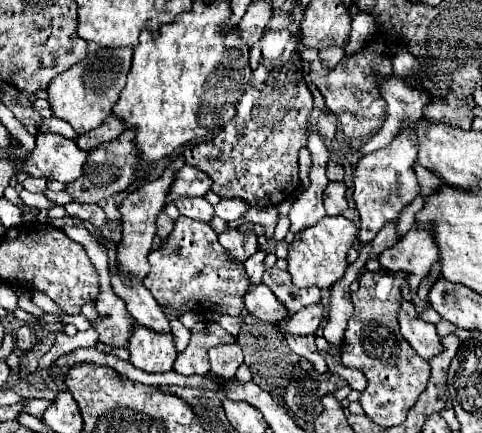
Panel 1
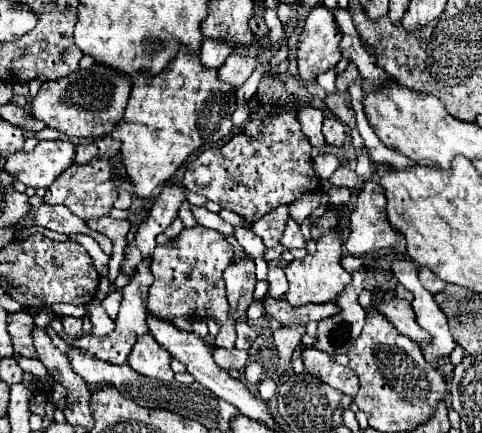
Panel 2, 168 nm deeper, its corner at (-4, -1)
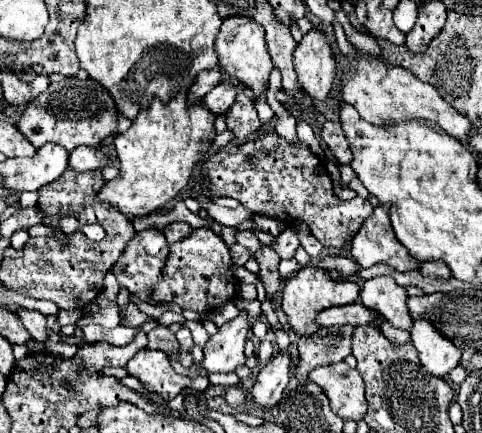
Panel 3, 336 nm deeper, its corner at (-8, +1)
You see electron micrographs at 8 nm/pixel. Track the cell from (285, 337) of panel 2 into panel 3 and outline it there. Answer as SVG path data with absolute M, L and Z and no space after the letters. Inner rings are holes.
M276 354L258 374L258 380L250 392L254 410L266 412L274 404L280 402L286 386L288 386L288 368L290 368L290 356L288 354Z

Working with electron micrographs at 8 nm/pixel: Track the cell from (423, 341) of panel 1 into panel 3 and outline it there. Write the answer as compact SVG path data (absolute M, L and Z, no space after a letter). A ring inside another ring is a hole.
M376 276L370 280L364 280L360 290L360 302L382 314L392 326L410 330L412 318L406 308L406 290L394 282L392 276Z

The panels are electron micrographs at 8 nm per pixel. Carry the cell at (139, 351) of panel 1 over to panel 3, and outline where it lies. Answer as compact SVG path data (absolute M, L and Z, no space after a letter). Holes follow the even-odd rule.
M142 350L128 364L126 370L130 376L138 378L140 384L160 396L164 402L174 400L184 388L204 392L208 388L208 378L202 376L182 376L178 374L168 360L168 354L160 350Z

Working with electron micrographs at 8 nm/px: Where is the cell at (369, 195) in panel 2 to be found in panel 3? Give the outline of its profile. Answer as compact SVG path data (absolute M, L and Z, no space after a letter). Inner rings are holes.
M384 204L374 208L374 214L352 238L350 254L360 264L360 268L370 268L378 262L384 262L396 268L398 272L406 272L406 270L420 270L422 264L410 252L406 252L406 248L396 240L390 224L388 206Z

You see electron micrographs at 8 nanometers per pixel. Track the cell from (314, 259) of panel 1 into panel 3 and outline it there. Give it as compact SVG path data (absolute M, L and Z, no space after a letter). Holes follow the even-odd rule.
M302 268L296 272L292 278L286 280L282 288L282 310L286 314L288 326L298 334L298 336L310 336L320 330L320 324L316 324L318 312L330 308L330 306L346 306L358 300L358 284L338 284L326 276L326 270L320 268Z

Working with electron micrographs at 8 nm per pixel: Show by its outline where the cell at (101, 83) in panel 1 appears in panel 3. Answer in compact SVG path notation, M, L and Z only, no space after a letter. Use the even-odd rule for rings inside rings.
M62 78L48 86L46 92L38 94L22 112L16 128L28 138L34 148L42 148L46 142L58 144L72 152L76 146L98 148L102 140L116 132L116 106L112 96L96 84L96 80L78 80L78 78Z

